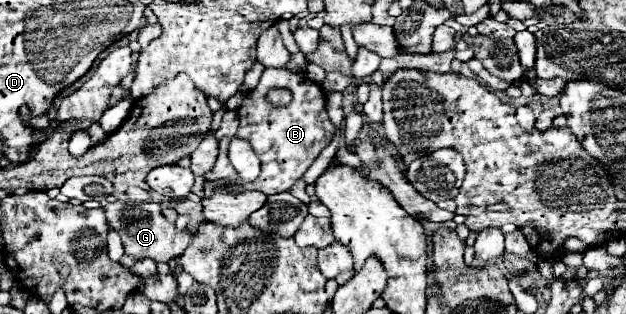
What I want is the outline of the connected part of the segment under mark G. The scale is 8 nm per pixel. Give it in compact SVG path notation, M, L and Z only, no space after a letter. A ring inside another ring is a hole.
M109 202L105 204L105 214L107 222L111 228L119 230L125 252L133 258L151 258L155 262L169 262L171 258L177 258L185 252L185 248L191 242L191 232L187 234L185 230L177 230L175 224L171 224L163 214L159 204L135 204L135 202Z

